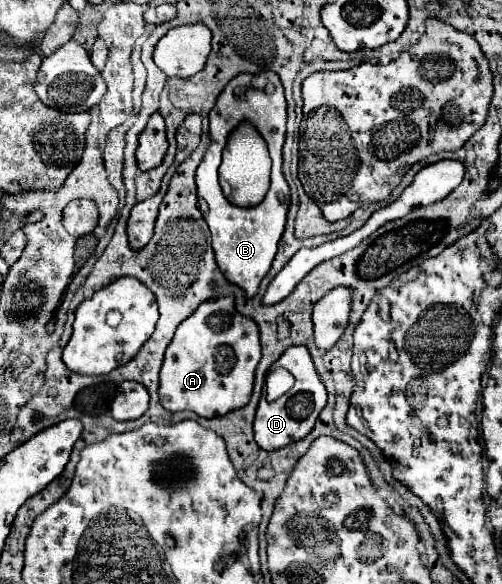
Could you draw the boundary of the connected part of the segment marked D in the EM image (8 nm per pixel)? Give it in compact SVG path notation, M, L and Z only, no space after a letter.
M304 345L288 347L282 353L282 357L278 361L274 361L272 367L286 367L294 375L296 383L290 391L286 391L276 401L266 401L266 397L260 399L256 419L254 419L254 439L266 451L276 451L294 441L304 439L312 431L312 427L314 427L320 411L326 407L326 399L328 399L328 391L326 391L324 383L320 381L316 369L314 369L314 361Z

